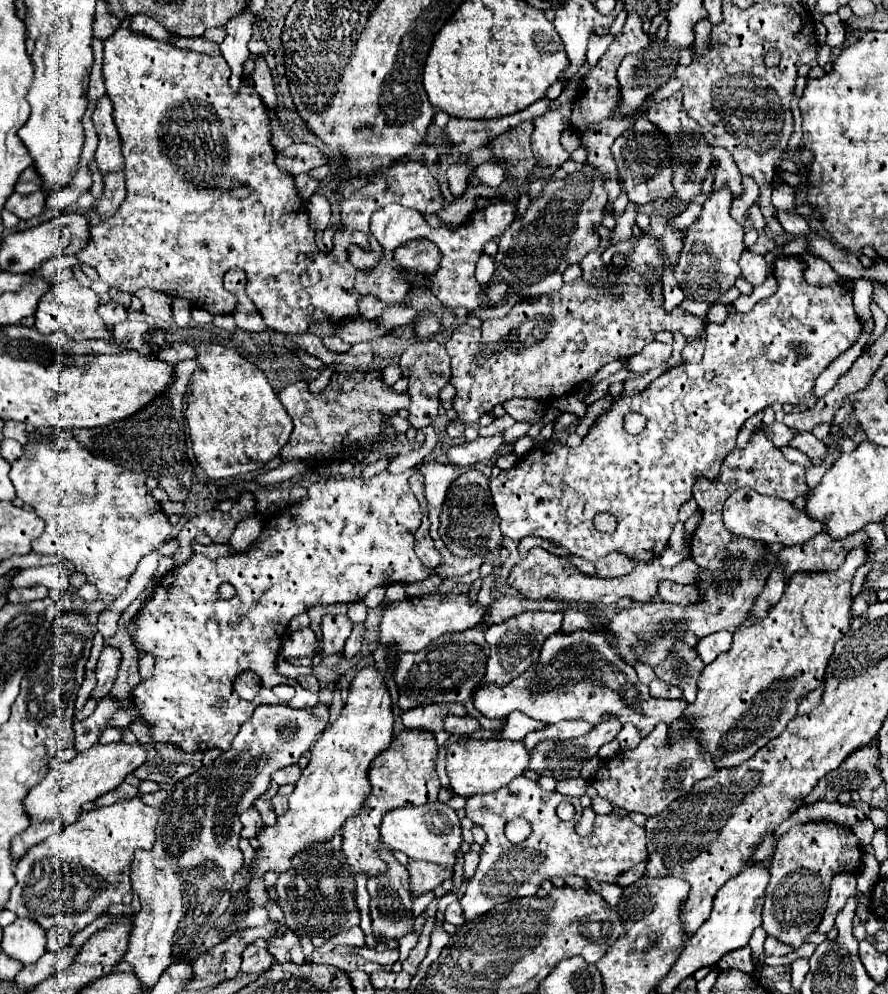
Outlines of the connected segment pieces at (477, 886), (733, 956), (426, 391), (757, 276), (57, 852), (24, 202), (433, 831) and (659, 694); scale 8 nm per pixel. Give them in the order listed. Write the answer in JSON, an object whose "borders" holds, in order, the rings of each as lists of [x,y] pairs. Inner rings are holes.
{"borders":[[[[516,776],[508,786],[492,794],[476,794],[468,798],[466,816],[472,822],[480,824],[488,836],[486,844],[482,844],[476,874],[470,878],[468,890],[460,900],[466,920],[474,920],[476,916],[486,914],[496,904],[508,902],[512,898],[532,896],[540,890],[544,880],[552,878],[580,876],[584,880],[592,878],[614,884],[620,872],[632,868],[648,856],[644,828],[636,826],[628,816],[596,816],[592,834],[580,836],[576,834],[576,824],[582,816],[580,800],[558,792],[546,792],[536,780],[530,780],[526,776]],[[562,800],[570,800],[576,806],[576,816],[570,822],[562,822],[556,816],[556,806]],[[514,818],[526,818],[532,824],[532,834],[520,844],[512,844],[504,834],[506,822]]],[[[744,946],[744,948],[740,948],[740,950],[732,950],[732,952],[724,954],[724,956],[718,960],[718,968],[720,968],[720,970],[736,968],[736,970],[742,970],[742,972],[750,974],[750,972],[754,970],[752,960],[750,960],[750,946]]],[[[418,338],[402,352],[400,368],[402,368],[402,376],[408,380],[408,396],[410,396],[408,422],[414,428],[432,424],[434,418],[438,416],[438,406],[440,406],[438,392],[450,382],[450,358],[444,344],[430,338]]],[[[746,250],[740,258],[740,268],[742,268],[742,278],[746,282],[750,282],[752,286],[758,286],[766,280],[768,266],[764,262],[764,256],[758,256],[758,254],[752,254]]],[[[140,796],[132,800],[120,800],[106,808],[84,812],[78,822],[54,832],[46,842],[34,846],[20,862],[16,862],[14,874],[18,878],[18,884],[16,888],[12,888],[6,908],[16,912],[20,918],[38,922],[44,930],[62,924],[64,928],[70,930],[70,934],[76,934],[96,918],[104,916],[112,904],[130,904],[132,902],[130,862],[138,848],[144,850],[152,848],[158,816],[160,810],[146,806]]],[[[14,192],[14,194],[6,200],[4,208],[10,210],[12,214],[16,214],[20,220],[28,220],[28,218],[38,216],[38,214],[42,212],[44,204],[46,204],[46,198],[44,198],[44,194],[40,194],[40,192],[34,192],[34,194],[28,194],[28,196],[20,196],[20,194]]],[[[434,802],[428,806],[416,806],[416,808],[400,808],[392,810],[384,816],[380,826],[382,842],[384,846],[394,852],[404,852],[410,860],[426,860],[432,864],[438,864],[442,868],[454,868],[458,860],[458,852],[462,846],[462,828],[458,814],[442,804]]],[[[656,678],[650,684],[650,694],[654,698],[682,698],[682,690],[678,686],[668,686],[664,680]]]]}

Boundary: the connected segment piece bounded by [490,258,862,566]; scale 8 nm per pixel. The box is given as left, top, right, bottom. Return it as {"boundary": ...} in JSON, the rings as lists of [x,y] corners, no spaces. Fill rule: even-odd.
{"boundary":[[[796,258],[778,260],[774,264],[774,276],[778,280],[778,292],[760,300],[752,312],[728,314],[726,322],[720,326],[708,324],[704,336],[706,354],[702,362],[674,366],[652,380],[644,392],[616,400],[612,410],[590,426],[578,450],[548,440],[536,445],[510,470],[502,470],[496,478],[490,478],[490,492],[500,516],[502,534],[516,542],[524,536],[536,536],[566,548],[568,556],[560,556],[560,560],[568,566],[572,566],[572,556],[594,564],[610,552],[620,552],[634,564],[658,558],[668,546],[680,506],[692,498],[694,482],[700,476],[714,478],[720,472],[724,458],[736,448],[736,436],[742,424],[774,402],[800,404],[806,394],[812,394],[814,382],[822,370],[860,336],[860,320],[854,314],[852,292],[846,286],[820,288],[806,284],[802,266]],[[708,372],[714,376],[708,378]],[[628,412],[638,412],[646,418],[646,428],[636,436],[624,430],[624,416]],[[598,512],[618,516],[614,534],[602,534],[594,528],[592,520]]]}

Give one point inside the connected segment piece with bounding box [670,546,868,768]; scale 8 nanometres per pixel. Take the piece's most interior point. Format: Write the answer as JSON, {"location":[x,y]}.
{"location":[746,697]}

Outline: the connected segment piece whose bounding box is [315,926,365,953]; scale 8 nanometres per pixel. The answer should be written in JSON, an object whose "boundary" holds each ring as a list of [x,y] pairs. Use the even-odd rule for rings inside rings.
{"boundary":[[[353,926],[330,938],[324,945],[315,948],[319,953],[332,951],[338,946],[363,946],[365,944],[364,933],[360,926]]]}

